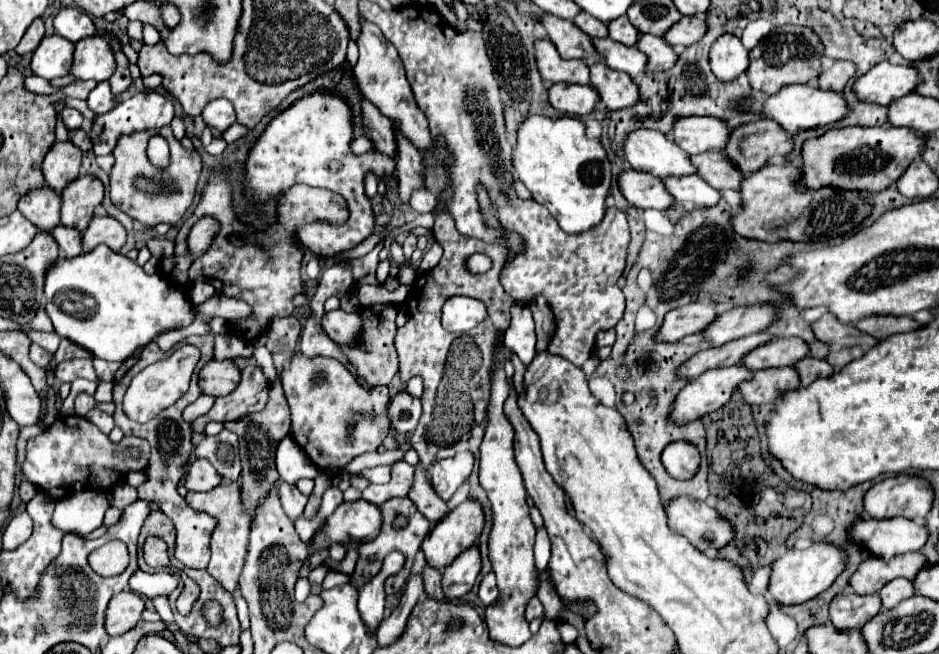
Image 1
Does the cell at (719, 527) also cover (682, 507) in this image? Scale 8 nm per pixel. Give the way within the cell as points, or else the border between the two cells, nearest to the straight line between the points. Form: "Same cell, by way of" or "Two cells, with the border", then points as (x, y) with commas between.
Same cell, by way of (698, 525)

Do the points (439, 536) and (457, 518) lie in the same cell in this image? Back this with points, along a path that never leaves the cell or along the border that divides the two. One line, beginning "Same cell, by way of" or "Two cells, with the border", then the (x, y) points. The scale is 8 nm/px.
Same cell, by way of (449, 527)

